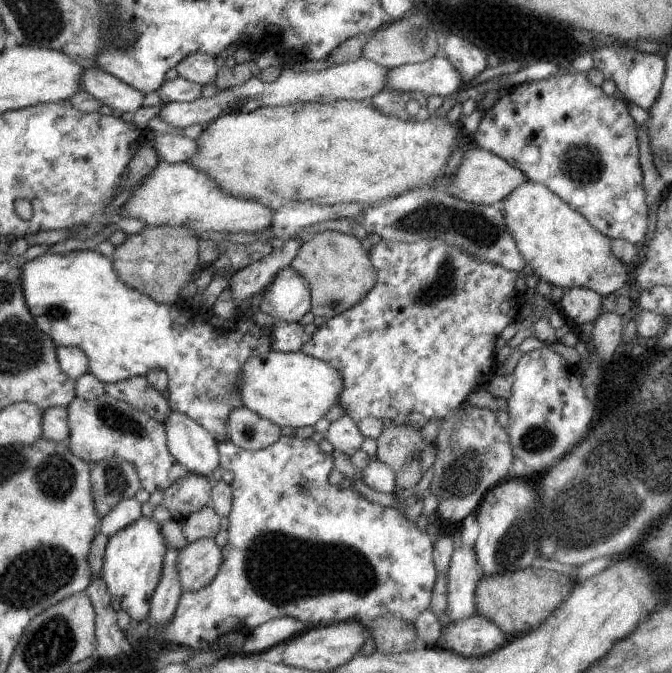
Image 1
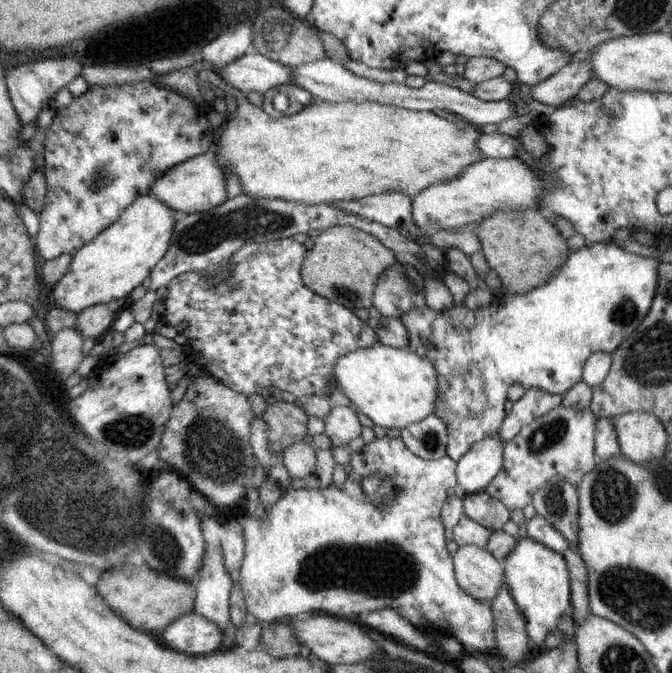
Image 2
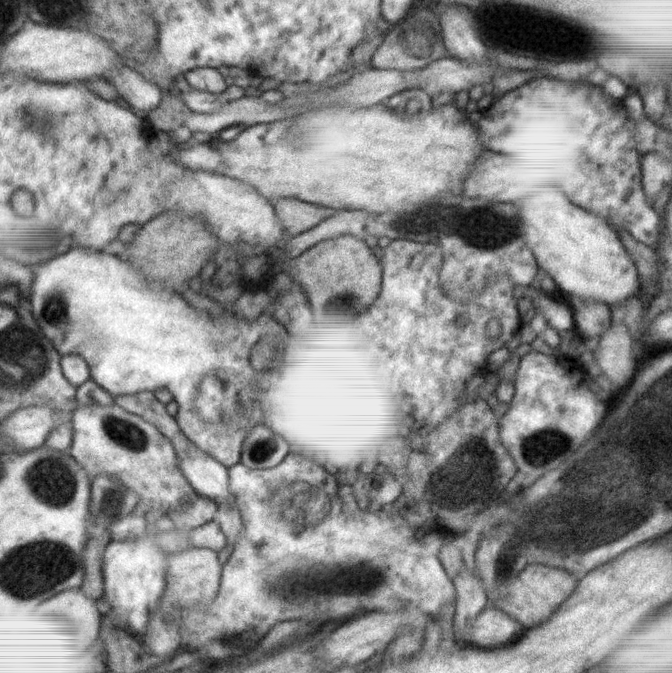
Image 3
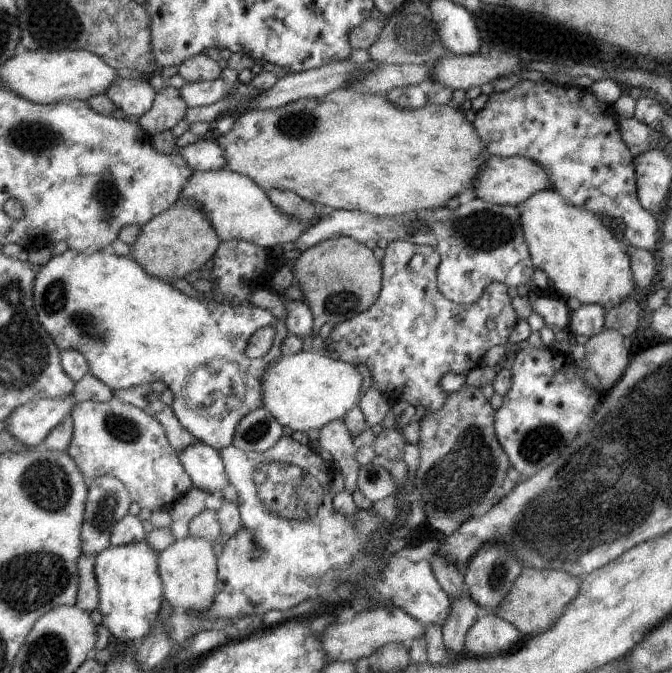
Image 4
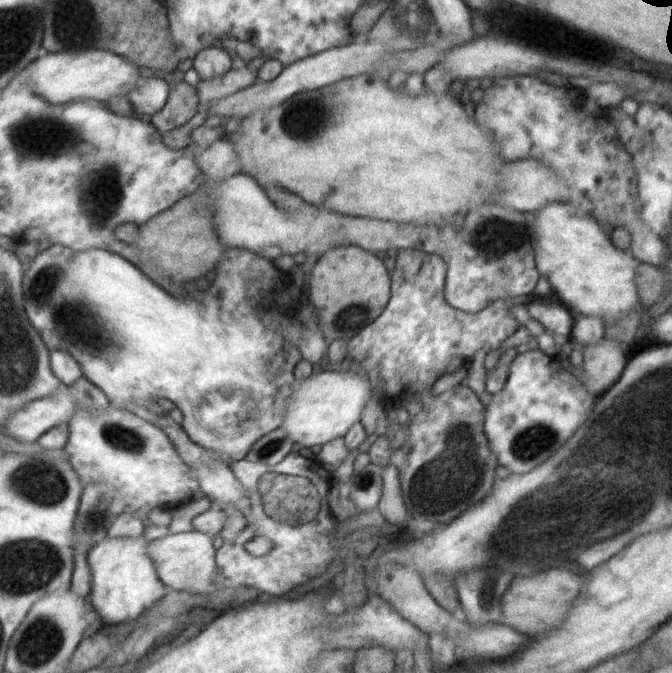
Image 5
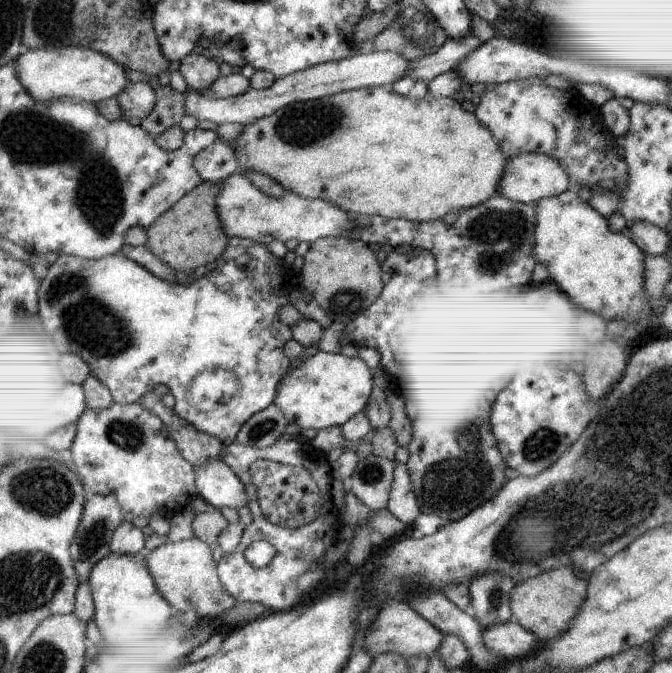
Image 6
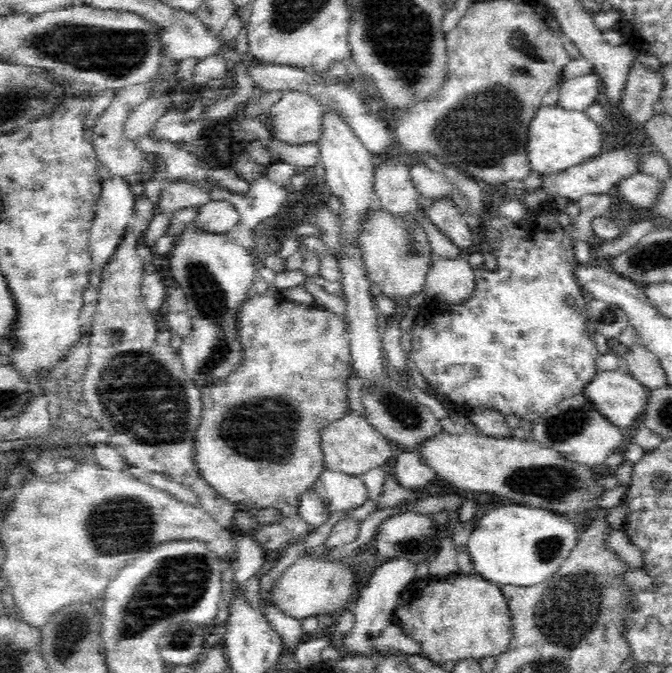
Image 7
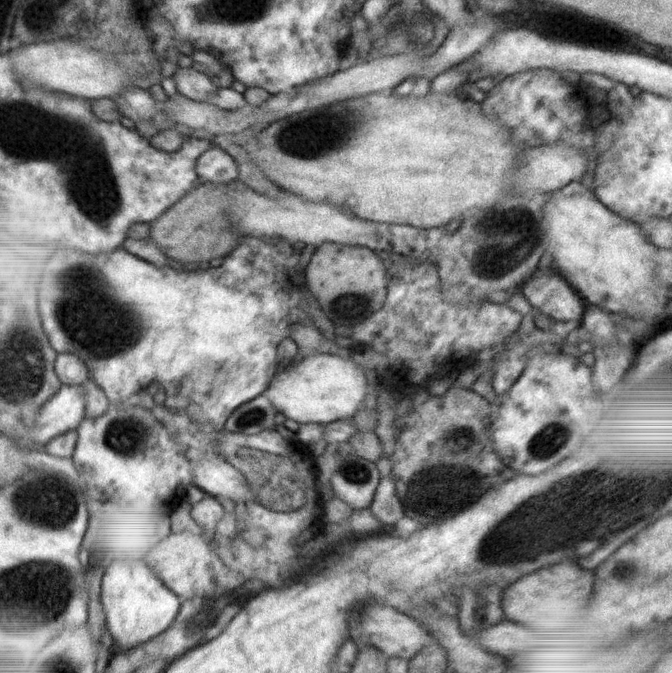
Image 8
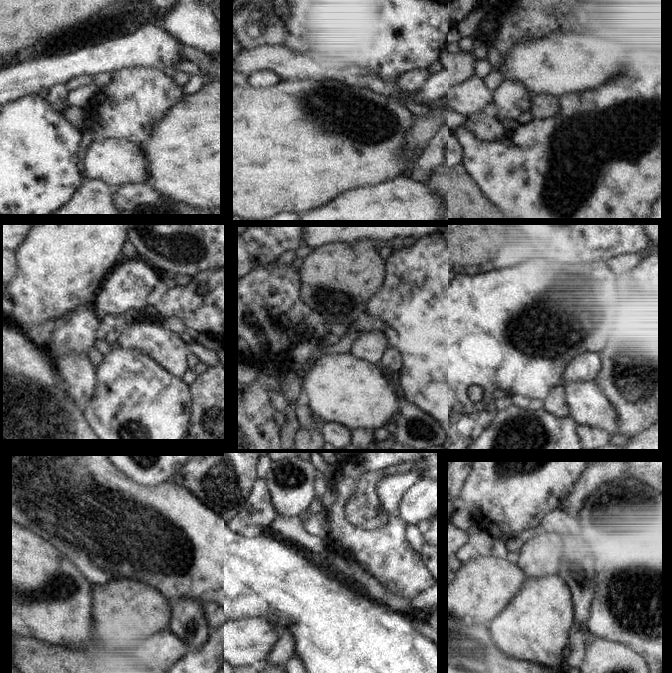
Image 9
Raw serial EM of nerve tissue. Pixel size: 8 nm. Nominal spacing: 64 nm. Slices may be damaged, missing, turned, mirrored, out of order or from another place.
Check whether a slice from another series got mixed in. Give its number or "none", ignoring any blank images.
7

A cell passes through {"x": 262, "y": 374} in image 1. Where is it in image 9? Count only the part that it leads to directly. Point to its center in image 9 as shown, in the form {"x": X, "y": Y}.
{"x": 343, "y": 388}

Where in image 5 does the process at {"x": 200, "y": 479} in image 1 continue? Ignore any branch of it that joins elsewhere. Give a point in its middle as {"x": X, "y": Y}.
{"x": 181, "y": 516}

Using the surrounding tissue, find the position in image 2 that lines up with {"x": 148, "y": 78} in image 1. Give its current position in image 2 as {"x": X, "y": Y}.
{"x": 534, "y": 72}

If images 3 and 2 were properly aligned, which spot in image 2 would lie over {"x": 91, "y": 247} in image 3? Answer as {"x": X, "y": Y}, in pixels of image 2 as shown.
{"x": 597, "y": 242}

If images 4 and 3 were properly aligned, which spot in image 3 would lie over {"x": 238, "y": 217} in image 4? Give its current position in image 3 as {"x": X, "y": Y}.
{"x": 239, "y": 219}

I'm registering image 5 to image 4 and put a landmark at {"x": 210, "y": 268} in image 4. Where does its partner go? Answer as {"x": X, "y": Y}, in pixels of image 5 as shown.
{"x": 211, "y": 280}

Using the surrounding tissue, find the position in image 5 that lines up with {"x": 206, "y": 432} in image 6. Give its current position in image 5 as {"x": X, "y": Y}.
{"x": 218, "y": 449}

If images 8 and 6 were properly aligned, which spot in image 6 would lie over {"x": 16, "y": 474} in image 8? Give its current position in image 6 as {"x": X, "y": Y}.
{"x": 13, "y": 465}

